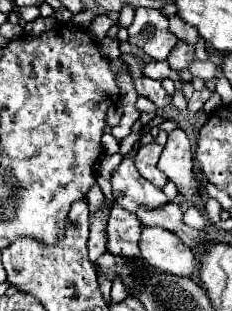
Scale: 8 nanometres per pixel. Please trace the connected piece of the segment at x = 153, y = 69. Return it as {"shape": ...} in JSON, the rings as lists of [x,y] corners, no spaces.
{"shape":[[[167,60],[145,64],[143,66],[143,75],[157,80],[161,80],[165,76],[170,77],[176,88],[182,89],[183,87],[179,71],[171,69]]]}

